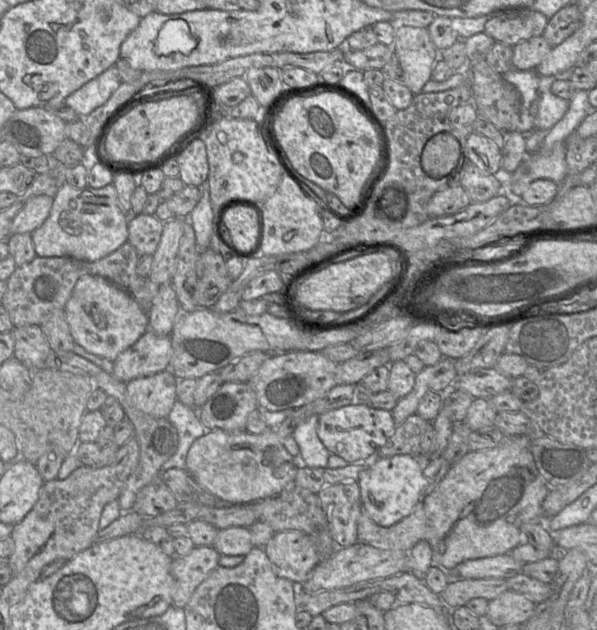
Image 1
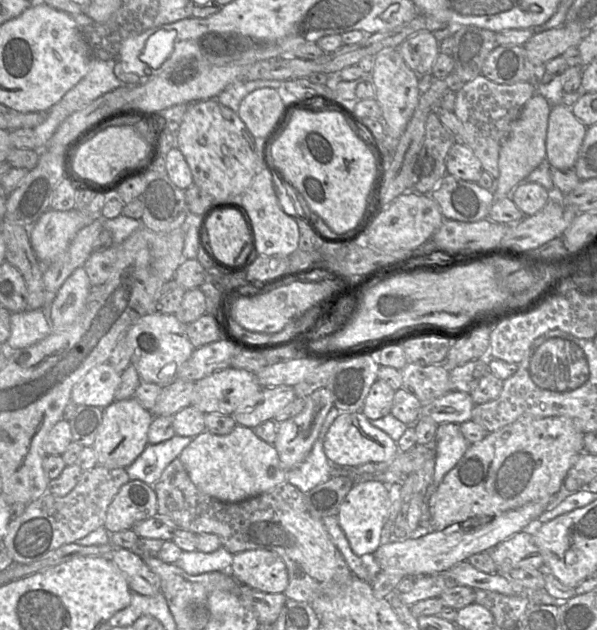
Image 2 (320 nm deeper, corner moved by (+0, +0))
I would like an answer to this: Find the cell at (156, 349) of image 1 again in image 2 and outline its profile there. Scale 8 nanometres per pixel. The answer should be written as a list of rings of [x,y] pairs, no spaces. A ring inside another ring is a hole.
[[[109,363],[92,368],[72,389],[71,401],[77,406],[95,406],[106,408],[115,401],[114,396],[121,382]]]

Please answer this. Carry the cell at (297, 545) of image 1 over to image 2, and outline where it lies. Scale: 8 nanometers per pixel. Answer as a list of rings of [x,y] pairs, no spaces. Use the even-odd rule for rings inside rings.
[[[264,549],[234,554],[229,569],[241,584],[265,593],[284,593],[288,586],[288,572],[282,558]]]

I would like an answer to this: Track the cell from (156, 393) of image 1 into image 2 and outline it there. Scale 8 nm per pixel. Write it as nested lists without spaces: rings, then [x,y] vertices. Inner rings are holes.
[[[134,397],[114,401],[103,409],[102,423],[92,445],[98,465],[109,469],[127,468],[146,448],[148,430],[154,419],[150,410],[144,408]]]

